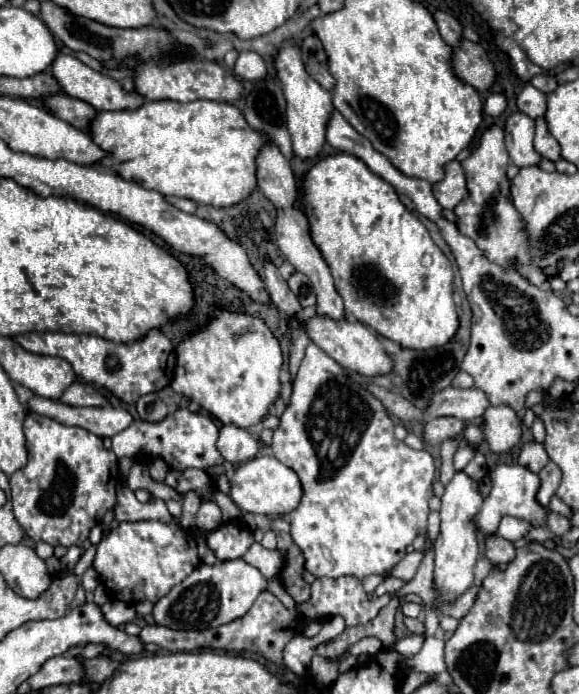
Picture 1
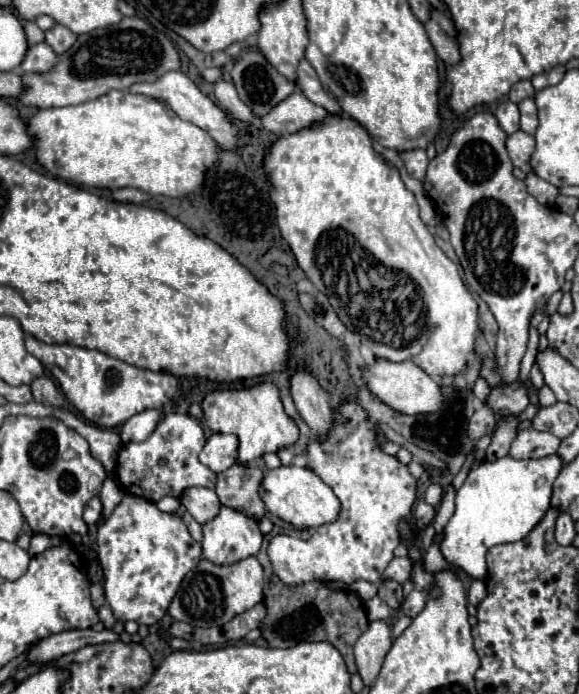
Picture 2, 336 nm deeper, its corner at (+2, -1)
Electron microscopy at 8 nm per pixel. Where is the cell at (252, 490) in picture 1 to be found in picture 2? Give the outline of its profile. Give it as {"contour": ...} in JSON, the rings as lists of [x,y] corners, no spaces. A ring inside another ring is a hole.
{"contour":[[[279,466],[269,470],[261,484],[261,496],[271,514],[299,528],[317,528],[335,522],[341,512],[341,502],[333,494],[331,486],[327,486],[313,470],[299,466]]]}

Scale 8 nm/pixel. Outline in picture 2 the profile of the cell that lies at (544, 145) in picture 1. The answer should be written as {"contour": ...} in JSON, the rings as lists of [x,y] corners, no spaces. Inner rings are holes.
{"contour":[[[523,98],[519,102],[519,110],[521,110],[521,130],[533,134],[537,128],[537,106],[533,98]]]}

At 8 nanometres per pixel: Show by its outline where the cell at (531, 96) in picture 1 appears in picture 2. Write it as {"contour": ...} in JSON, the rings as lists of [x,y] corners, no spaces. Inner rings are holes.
{"contour":[[[521,80],[521,82],[515,82],[515,84],[513,84],[513,90],[509,92],[509,100],[521,102],[523,98],[533,96],[533,94],[535,94],[535,90],[533,90],[533,86],[531,86],[531,80]]]}

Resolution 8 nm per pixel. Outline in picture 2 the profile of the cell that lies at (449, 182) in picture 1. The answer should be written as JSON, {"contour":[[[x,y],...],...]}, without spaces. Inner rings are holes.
{"contour":[[[417,148],[417,150],[405,150],[399,154],[401,160],[403,160],[403,166],[407,170],[407,174],[411,174],[413,178],[419,178],[423,180],[425,178],[425,170],[427,170],[427,154],[423,148]]]}

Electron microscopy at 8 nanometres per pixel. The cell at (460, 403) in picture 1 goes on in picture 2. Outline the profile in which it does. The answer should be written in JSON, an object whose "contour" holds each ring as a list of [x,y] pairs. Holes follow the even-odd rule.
{"contour":[[[515,382],[515,384],[505,386],[501,390],[493,388],[491,394],[489,394],[487,404],[495,414],[505,414],[505,412],[521,414],[529,406],[527,386],[521,384],[521,382]]]}

